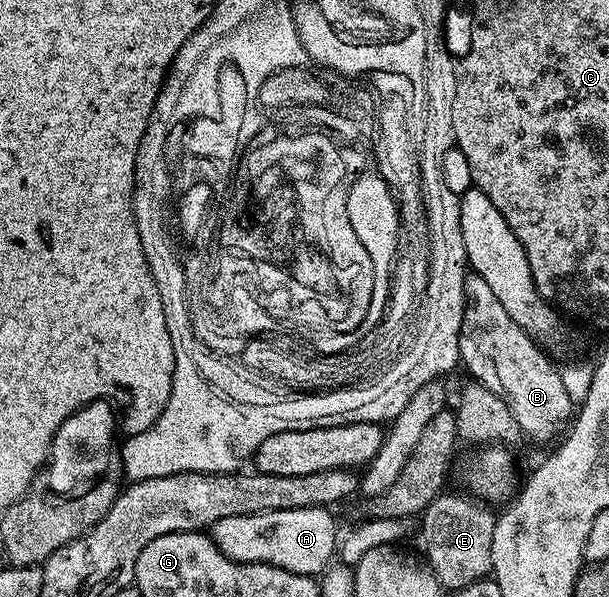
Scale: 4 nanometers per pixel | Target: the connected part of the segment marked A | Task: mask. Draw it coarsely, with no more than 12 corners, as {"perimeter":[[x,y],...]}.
{"perimeter":[[324,506],[224,516],[234,562],[318,576],[340,538]]}

